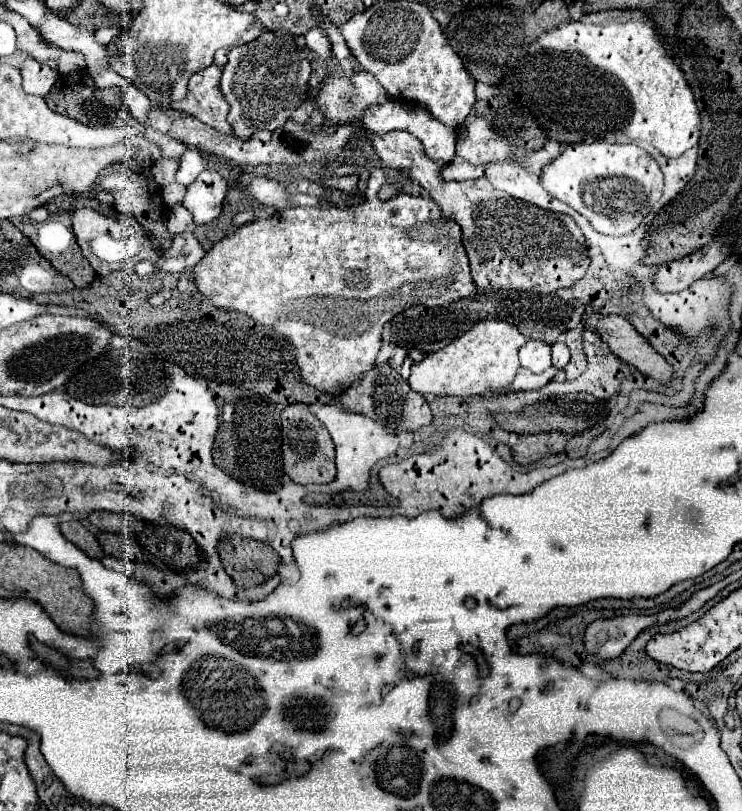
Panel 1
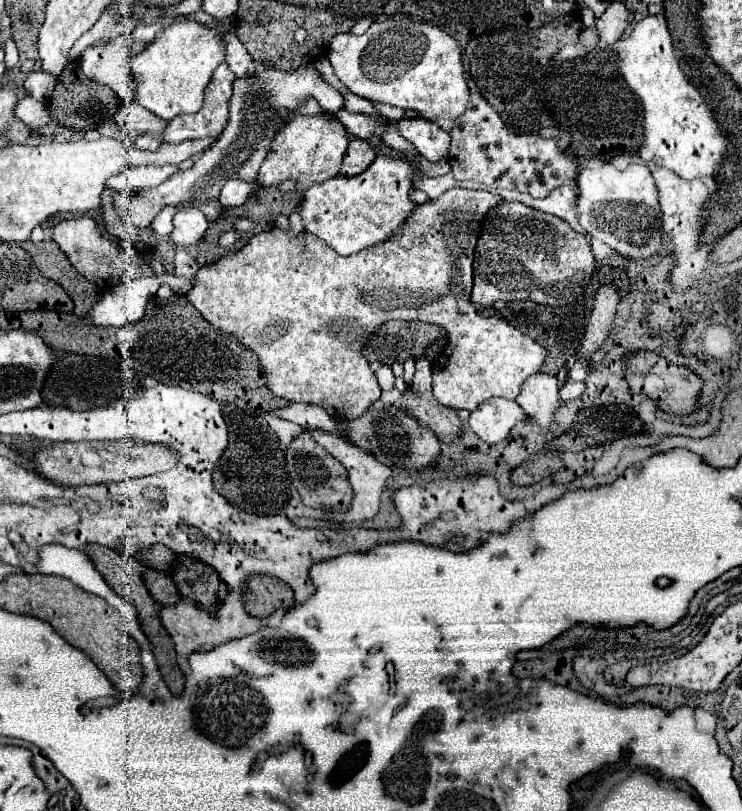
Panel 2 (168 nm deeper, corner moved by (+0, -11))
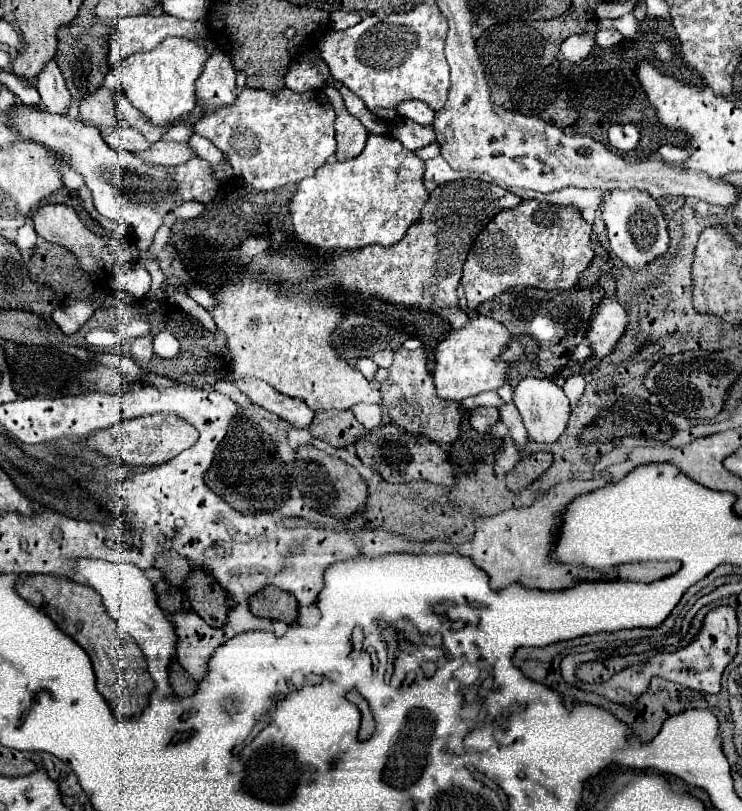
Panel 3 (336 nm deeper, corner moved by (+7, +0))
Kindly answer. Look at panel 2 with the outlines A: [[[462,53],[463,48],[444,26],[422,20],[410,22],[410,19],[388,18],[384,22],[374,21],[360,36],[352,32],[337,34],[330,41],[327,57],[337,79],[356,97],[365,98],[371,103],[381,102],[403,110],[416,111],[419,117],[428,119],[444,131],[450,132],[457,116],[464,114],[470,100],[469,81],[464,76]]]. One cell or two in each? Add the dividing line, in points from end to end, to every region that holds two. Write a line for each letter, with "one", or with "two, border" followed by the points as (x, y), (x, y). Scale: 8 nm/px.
A: one

